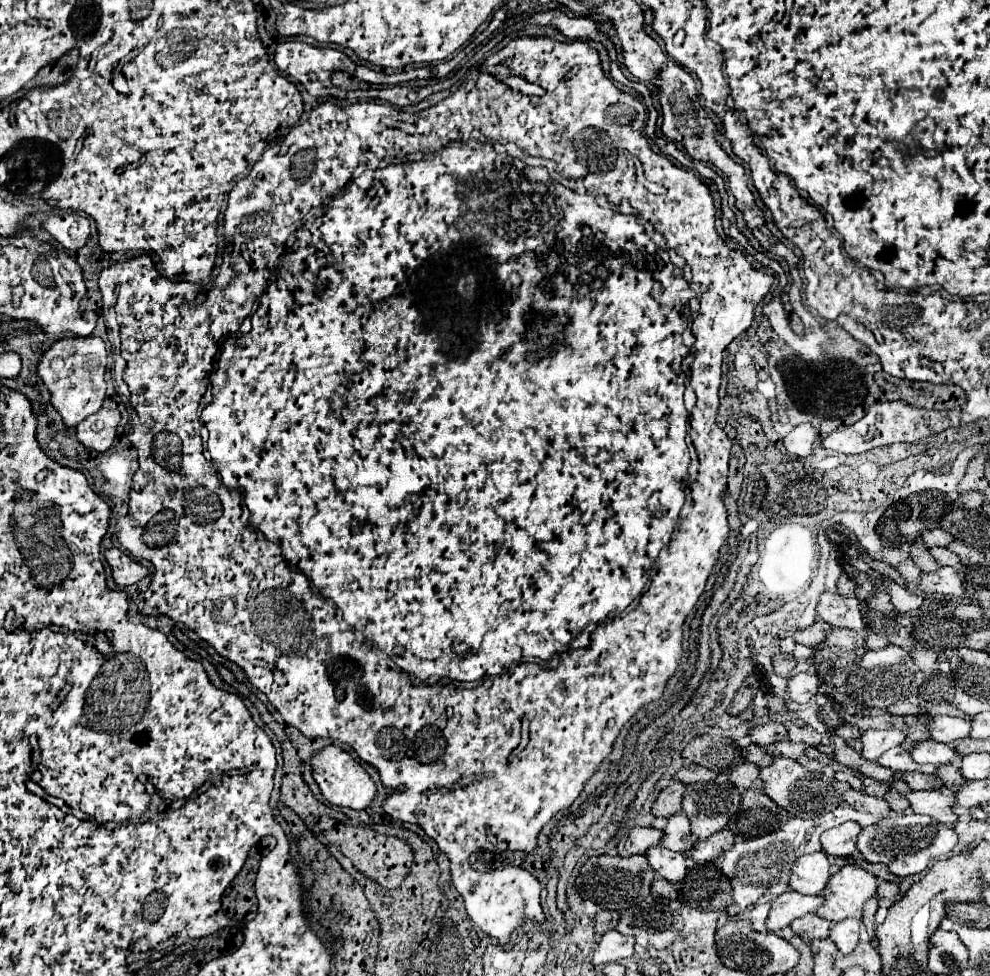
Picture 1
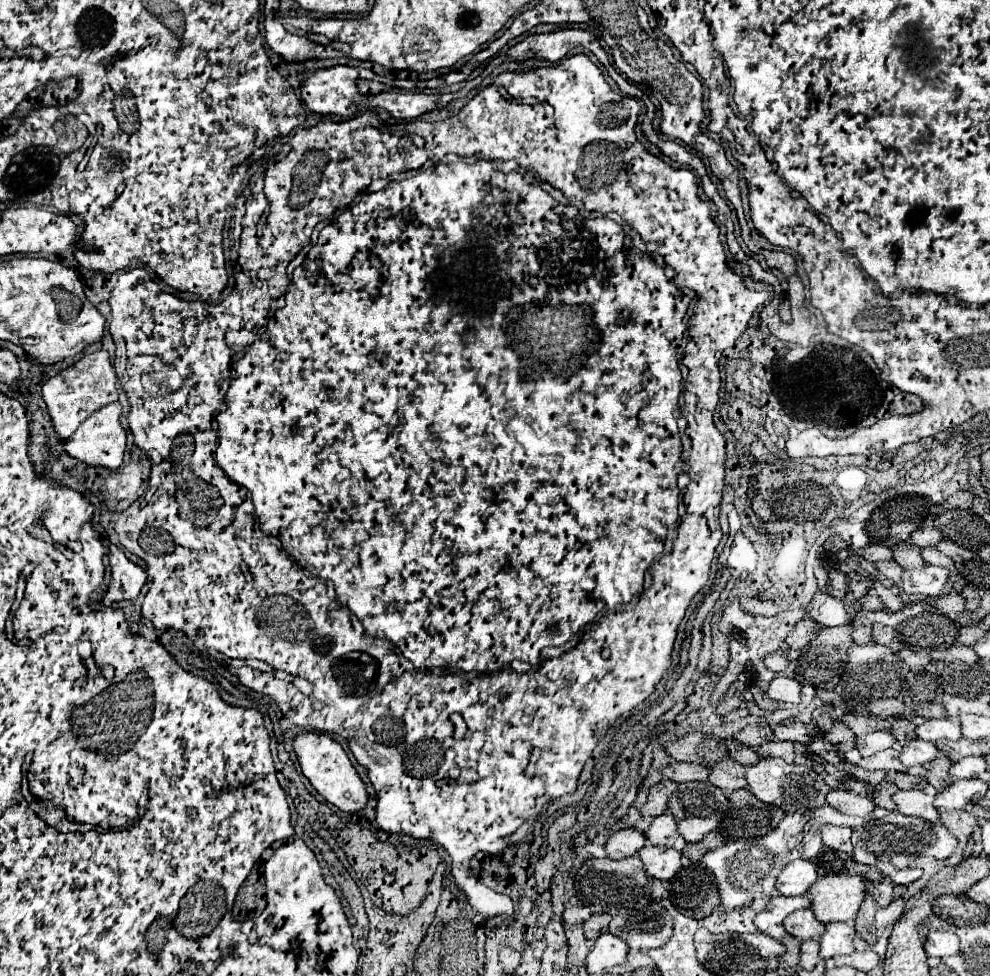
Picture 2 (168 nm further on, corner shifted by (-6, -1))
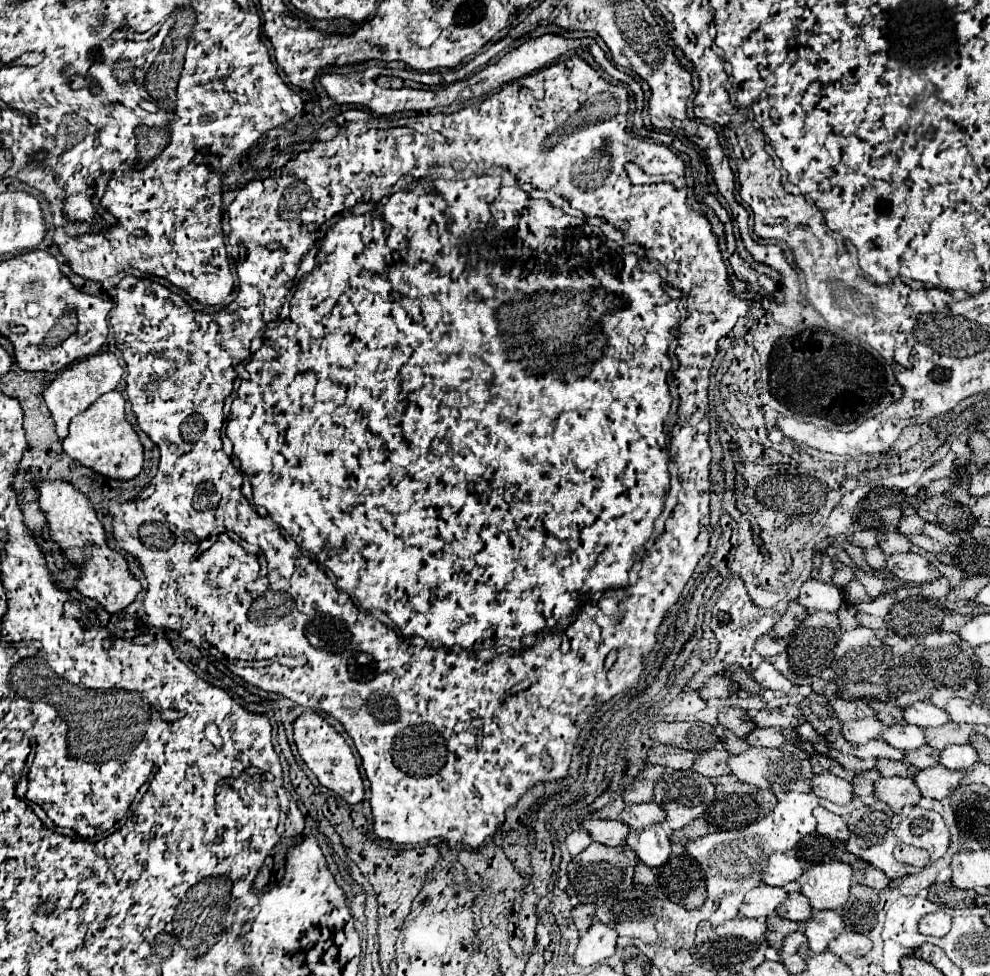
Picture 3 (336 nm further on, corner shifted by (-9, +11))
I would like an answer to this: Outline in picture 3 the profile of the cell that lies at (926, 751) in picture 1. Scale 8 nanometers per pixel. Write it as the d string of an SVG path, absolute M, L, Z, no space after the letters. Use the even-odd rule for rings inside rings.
M911 724L891 726L881 734L881 738L899 750L915 750L915 748L921 748L927 744L923 728L915 728Z

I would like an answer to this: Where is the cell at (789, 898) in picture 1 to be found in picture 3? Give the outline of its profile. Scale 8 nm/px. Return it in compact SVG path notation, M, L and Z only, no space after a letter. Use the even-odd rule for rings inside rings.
M759 884L757 888L745 894L745 902L741 906L741 914L747 918L765 920L775 914L775 908L789 896L785 888L775 888L767 884Z

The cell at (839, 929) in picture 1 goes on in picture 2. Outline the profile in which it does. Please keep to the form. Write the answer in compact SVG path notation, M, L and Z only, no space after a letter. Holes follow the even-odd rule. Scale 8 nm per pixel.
M832 922L820 936L820 958L832 958L838 954L852 952L856 930L850 922Z

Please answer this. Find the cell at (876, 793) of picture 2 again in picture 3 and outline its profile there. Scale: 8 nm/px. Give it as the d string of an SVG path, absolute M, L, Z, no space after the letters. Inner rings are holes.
M869 770L865 774L857 774L857 778L853 780L853 790L857 796L869 796L875 794L875 782L881 778L881 774L877 770Z

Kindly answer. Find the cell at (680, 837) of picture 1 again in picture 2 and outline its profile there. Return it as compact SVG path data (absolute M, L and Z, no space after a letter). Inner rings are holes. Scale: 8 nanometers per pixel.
M670 812L656 816L650 822L650 828L644 832L644 836L654 846L674 846L674 842L680 838L676 832L676 822L672 820Z

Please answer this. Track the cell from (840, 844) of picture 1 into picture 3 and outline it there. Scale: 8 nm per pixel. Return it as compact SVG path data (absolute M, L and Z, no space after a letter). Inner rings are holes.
M817 806L817 808L813 810L813 816L817 818L817 832L819 832L819 834L829 836L829 838L839 838L839 840L843 840L843 842L847 840L849 828L847 828L847 822L845 822L841 816L829 812L829 810L823 808L823 806Z

